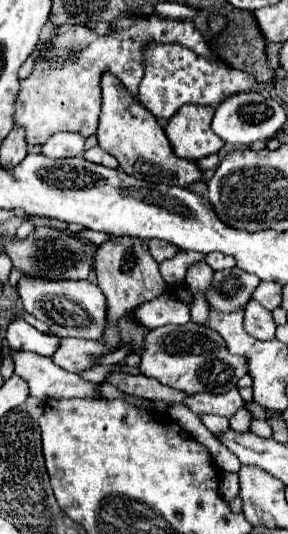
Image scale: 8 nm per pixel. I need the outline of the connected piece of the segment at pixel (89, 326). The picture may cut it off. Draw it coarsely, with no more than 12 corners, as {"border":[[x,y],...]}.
{"border":[[19,280],[25,310],[61,338],[103,340],[89,280]]}

